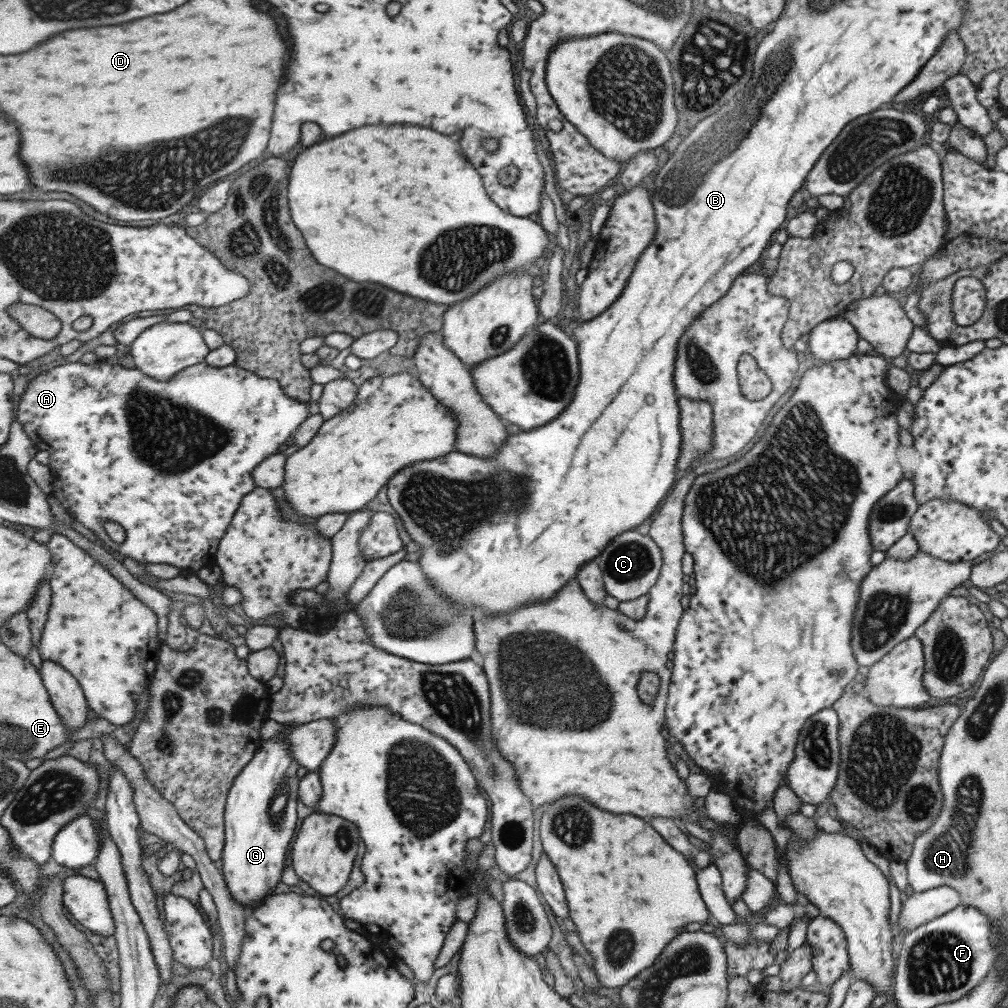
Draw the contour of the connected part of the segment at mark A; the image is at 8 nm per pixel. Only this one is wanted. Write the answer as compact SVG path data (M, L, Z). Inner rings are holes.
M81 360L75 361L72 363L66 363L64 365L58 365L57 367L53 367L52 369L45 371L37 378L33 379L28 387L24 390L22 394L22 399L19 402L19 410L17 410L16 420L18 420L25 428L25 433L29 436L29 439L33 441L35 447L38 450L45 449L47 452L50 452L51 462L48 464L52 471L54 472L54 477L56 480L54 481L54 489L51 492L51 496L58 498L59 502L65 506L70 513L74 516L76 520L78 520L82 525L86 528L90 529L103 543L109 545L112 549L118 551L123 554L125 557L129 557L134 559L135 561L140 561L141 563L153 563L153 564L172 564L173 566L177 566L177 568L181 568L183 573L197 575L200 570L204 566L213 566L216 565L216 555L218 552L218 548L220 543L222 542L222 538L227 534L227 529L230 527L232 520L235 517L235 514L239 511L239 508L242 507L243 499L253 492L256 489L256 482L254 479L255 469L261 464L264 459L269 458L271 455L277 453L277 449L281 448L291 436L294 436L295 432L298 431L298 428L309 418L309 405L312 402L303 402L297 401L295 398L291 397L290 394L283 389L283 386L274 379L269 377L261 377L258 376L257 373L249 372L246 369L240 368L239 365L233 364L229 365L225 368L213 368L211 365L208 365L206 362L201 364L195 364L195 367L187 368L187 370L183 370L183 372L179 372L173 380L169 380L169 382L162 382L159 380L153 380L149 376L146 376L145 373L138 370L136 367L129 370L129 368L125 368L125 366L121 366L118 360L104 360L98 361L95 364L83 364ZM105 520L115 521L120 524L126 533L125 540L122 543L117 543L109 538L109 534L103 528L103 522Z

